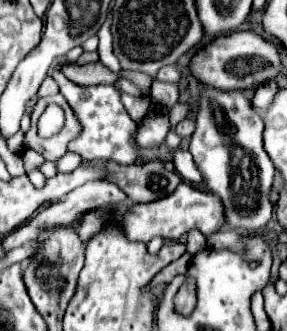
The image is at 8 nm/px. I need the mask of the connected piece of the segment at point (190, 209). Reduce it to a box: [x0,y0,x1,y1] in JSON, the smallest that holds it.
[124,182,226,242]

